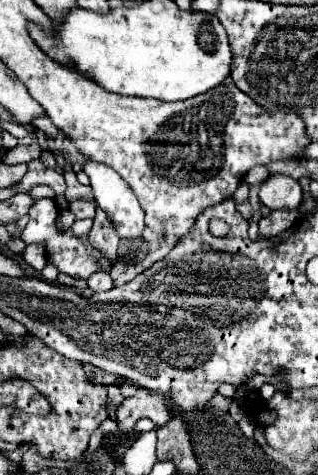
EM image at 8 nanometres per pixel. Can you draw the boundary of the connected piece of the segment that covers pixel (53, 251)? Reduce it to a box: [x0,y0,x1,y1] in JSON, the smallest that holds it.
[23,198,109,278]

